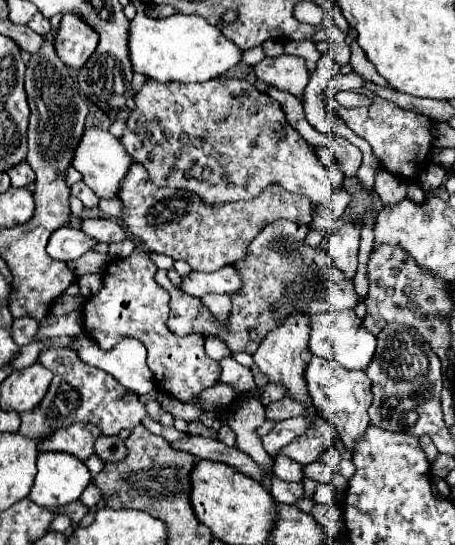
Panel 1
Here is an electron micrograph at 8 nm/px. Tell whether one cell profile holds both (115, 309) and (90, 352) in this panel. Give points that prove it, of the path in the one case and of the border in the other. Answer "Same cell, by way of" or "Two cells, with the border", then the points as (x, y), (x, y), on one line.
Two cells, with the border (84, 333), (87, 333), (97, 342), (101, 350), (104, 351), (111, 350), (122, 339), (137, 339), (147, 349), (147, 364)

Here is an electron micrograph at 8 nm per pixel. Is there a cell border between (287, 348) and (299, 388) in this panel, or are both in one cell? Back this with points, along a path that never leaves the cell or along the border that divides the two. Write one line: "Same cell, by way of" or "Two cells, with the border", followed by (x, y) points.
Same cell, by way of (295, 385)

